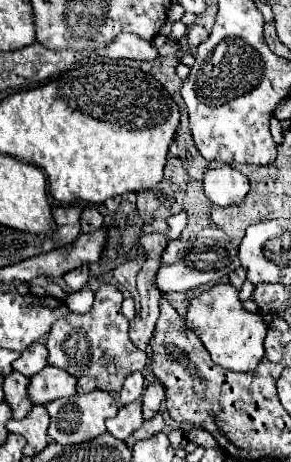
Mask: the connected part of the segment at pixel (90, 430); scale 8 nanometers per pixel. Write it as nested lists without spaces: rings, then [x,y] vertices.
[[[103,390],[79,394],[73,398],[59,398],[55,402],[49,402],[45,408],[51,416],[51,424],[49,424],[47,434],[53,442],[59,442],[59,444],[81,444],[91,438],[97,438],[99,434],[105,432],[105,420],[115,416],[119,410],[115,396],[107,394]]]

